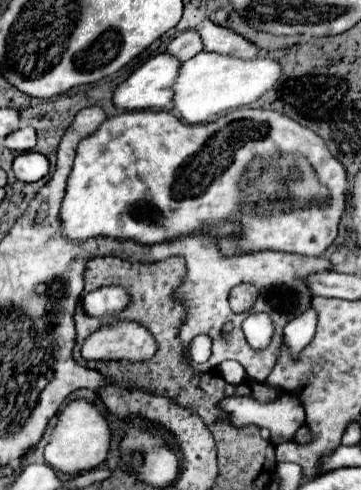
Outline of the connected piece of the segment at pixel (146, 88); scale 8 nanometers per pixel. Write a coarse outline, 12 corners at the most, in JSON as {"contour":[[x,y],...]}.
{"contour":[[150,57],[112,95],[118,109],[168,109],[180,61]]}

